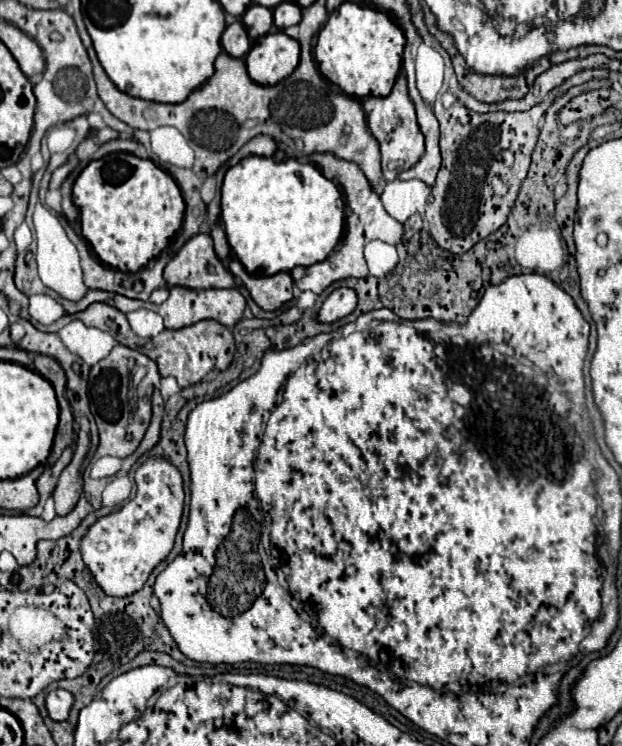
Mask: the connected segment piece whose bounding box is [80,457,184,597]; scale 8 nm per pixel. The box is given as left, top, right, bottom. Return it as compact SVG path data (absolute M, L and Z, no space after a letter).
M164 457L148 459L136 469L136 497L118 511L100 517L82 537L82 561L98 587L112 597L128 597L142 589L148 575L174 547L182 519L184 489L178 469Z

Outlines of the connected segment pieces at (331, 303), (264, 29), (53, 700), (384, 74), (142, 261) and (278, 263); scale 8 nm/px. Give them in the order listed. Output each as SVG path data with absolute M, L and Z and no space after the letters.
M338 287L324 301L324 305L322 305L320 313L318 313L318 319L324 321L324 323L332 323L332 321L336 321L340 317L350 315L356 309L356 303L358 303L358 297L356 297L354 289Z
M252 5L244 17L242 17L244 25L248 27L248 35L252 39L258 39L262 35L266 35L270 31L270 27L274 25L274 17L272 17L272 9L262 7L262 5Z
M54 689L46 697L48 715L54 721L66 721L68 713L72 709L72 703L74 703L74 695L70 691L66 691L66 689Z
M342 3L330 13L328 23L320 31L314 55L320 73L344 93L358 99L368 95L386 97L400 73L404 47L404 31L396 25L390 13L360 3Z
M110 153L98 161L90 161L74 183L74 203L80 209L82 235L96 257L118 271L130 273L156 259L160 251L170 243L172 235L180 229L184 219L184 199L176 181L150 159L140 159L132 153Z
M250 155L238 165L228 169L222 183L222 225L228 235L228 243L240 263L252 275L274 275L278 271L290 271L296 265L308 267L324 261L344 231L344 197L338 185L322 175L312 163L300 163L296 159L276 161L272 157Z

